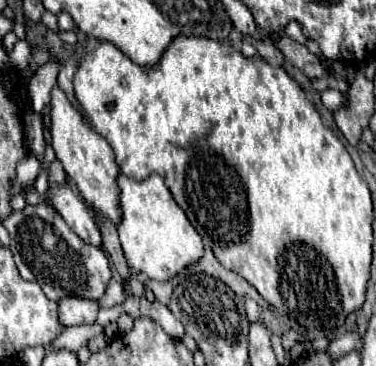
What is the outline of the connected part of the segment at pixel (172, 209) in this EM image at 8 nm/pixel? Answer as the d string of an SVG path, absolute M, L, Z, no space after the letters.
M120 174L118 186L124 212L122 222L118 224L118 234L128 266L134 272L144 272L152 280L156 278L158 282L166 282L202 258L204 240L188 222L188 216L180 210L178 202L172 198L168 186L158 174L152 174L142 182Z

